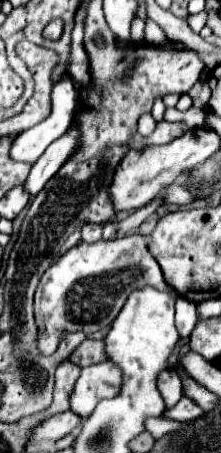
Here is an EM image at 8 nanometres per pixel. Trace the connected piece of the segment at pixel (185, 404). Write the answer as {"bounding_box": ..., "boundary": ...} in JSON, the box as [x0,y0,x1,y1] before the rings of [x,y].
{"bounding_box":[165,398,203,422],"boundary":[[[181,398],[173,408],[167,408],[165,410],[165,418],[169,418],[169,420],[179,420],[179,422],[187,422],[187,420],[195,420],[197,416],[201,416],[203,414],[203,410],[193,402],[193,400],[189,400],[189,398]]]}

